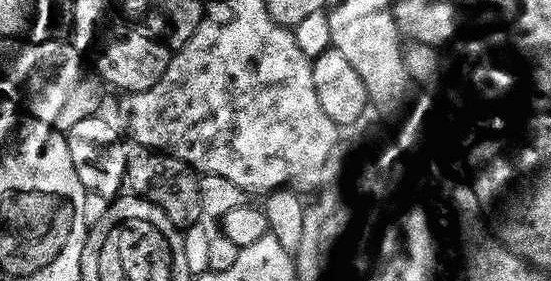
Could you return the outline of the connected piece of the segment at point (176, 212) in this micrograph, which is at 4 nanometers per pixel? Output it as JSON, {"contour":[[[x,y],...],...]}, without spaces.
{"contour":[[[131,143],[126,150],[125,187],[141,200],[152,202],[173,222],[179,230],[186,230],[189,224],[203,219],[200,210],[199,173],[182,160],[169,156],[167,152],[156,152],[143,144]]]}

